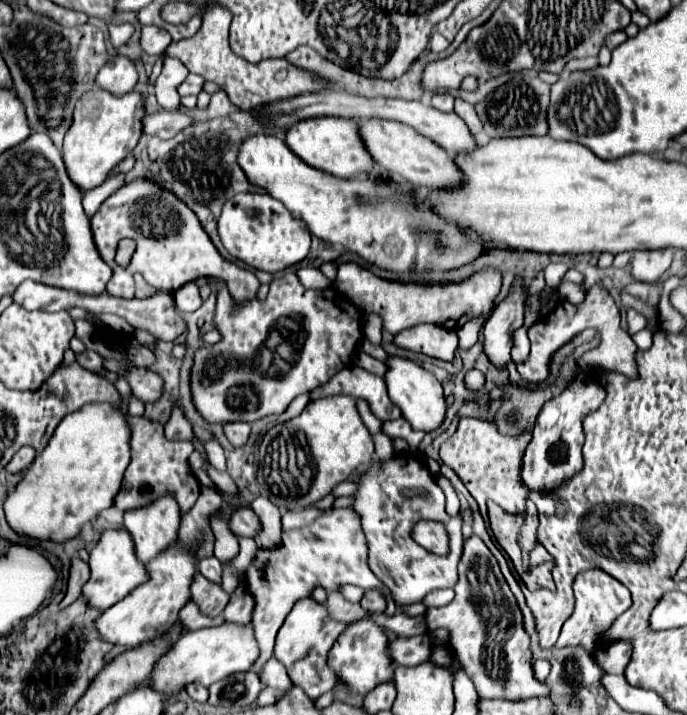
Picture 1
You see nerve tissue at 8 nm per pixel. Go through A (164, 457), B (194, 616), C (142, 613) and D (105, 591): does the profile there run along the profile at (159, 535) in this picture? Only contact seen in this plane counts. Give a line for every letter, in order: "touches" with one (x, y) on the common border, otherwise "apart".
A: touches (156, 500)
B: apart
C: touches (161, 552)
D: touches (132, 546)

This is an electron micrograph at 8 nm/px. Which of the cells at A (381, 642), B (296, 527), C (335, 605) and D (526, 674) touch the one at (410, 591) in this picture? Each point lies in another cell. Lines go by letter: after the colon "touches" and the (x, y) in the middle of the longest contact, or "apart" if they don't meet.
A: apart
B: touches (367, 557)
C: apart
D: touches (458, 562)

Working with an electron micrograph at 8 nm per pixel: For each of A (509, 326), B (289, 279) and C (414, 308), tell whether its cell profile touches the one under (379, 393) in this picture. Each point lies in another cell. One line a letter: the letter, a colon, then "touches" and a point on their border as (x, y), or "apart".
A: apart
B: touches (328, 380)
C: apart

